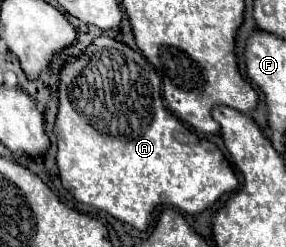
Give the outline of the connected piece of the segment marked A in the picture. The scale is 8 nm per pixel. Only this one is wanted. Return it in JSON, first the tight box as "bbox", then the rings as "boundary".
{"bbox":[53,36,239,230],"boundary":[[[107,36],[93,38],[93,42],[87,46],[87,54],[81,54],[81,56],[75,56],[73,60],[63,62],[63,66],[59,68],[59,108],[57,108],[57,120],[53,126],[53,134],[57,138],[57,158],[55,160],[57,160],[57,170],[59,170],[63,188],[67,188],[77,202],[103,210],[103,212],[111,214],[113,218],[135,226],[137,230],[145,230],[149,226],[151,214],[159,206],[173,206],[183,212],[189,212],[189,214],[199,214],[205,208],[209,208],[215,200],[219,200],[223,194],[233,192],[239,186],[239,180],[237,180],[235,172],[231,170],[223,152],[209,140],[201,140],[187,124],[183,124],[179,118],[175,118],[171,114],[171,110],[165,106],[163,96],[161,96],[161,80],[159,80],[155,68],[137,50],[129,48],[127,44],[123,44],[119,40],[107,38]]]}

